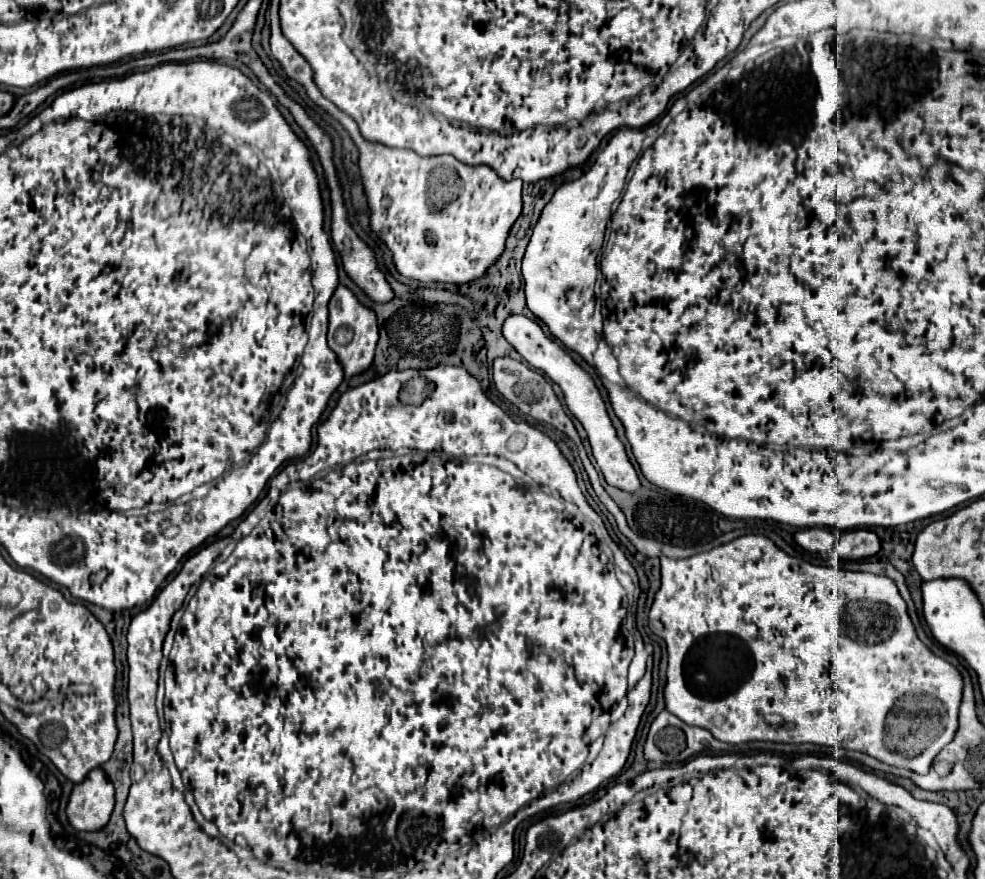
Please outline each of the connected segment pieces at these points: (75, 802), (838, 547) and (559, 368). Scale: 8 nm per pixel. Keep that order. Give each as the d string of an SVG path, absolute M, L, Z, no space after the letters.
M95 768L83 782L75 784L67 804L67 818L75 830L101 830L109 822L113 804L113 784L101 768Z
M868 529L847 530L837 540L833 552L843 560L863 560L879 552L881 540Z
M509 316L505 322L503 322L503 328L501 328L505 340L533 366L533 368L539 368L543 370L561 390L563 390L563 396L565 396L565 404L569 408L569 412L583 424L585 432L587 432L587 438L589 438L589 444L591 444L591 450L593 450L593 458L603 474L603 478L607 480L607 484L615 486L615 488L621 488L625 492L635 492L641 484L639 484L639 478L637 478L637 472L633 468L633 464L629 462L627 454L625 454L625 448L623 448L623 442L617 438L615 434L615 426L611 424L611 418L607 416L607 408L605 408L605 402L601 400L601 394L593 382L593 378L579 366L571 360L571 356L557 344L553 342L537 322L533 322L531 318L527 316Z

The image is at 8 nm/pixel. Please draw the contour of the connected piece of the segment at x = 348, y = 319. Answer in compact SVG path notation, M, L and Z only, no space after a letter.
M339 286L329 302L329 348L337 354L337 360L341 368L345 368L345 378L351 378L355 374L365 372L375 356L379 330L377 330L377 318L373 310L359 304L359 300L353 296L353 292L345 286Z

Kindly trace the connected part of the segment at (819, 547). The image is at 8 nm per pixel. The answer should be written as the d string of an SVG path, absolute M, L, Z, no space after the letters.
M807 528L807 530L797 530L793 534L793 540L807 552L829 552L835 544L835 536L827 528Z

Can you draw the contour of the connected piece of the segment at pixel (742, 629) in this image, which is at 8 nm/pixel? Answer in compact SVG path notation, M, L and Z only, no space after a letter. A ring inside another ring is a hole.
M757 534L741 536L709 552L701 552L701 554L695 554L683 560L661 556L661 588L655 594L653 606L649 610L649 628L653 630L653 634L665 640L667 654L669 654L667 684L663 690L665 710L675 714L689 726L709 730L721 742L745 744L753 740L769 740L769 742L793 742L793 744L811 742L811 744L843 746L847 750L869 754L889 766L899 766L899 768L913 770L917 774L925 774L929 772L937 752L941 752L941 748L945 748L957 732L957 714L959 714L959 704L961 704L963 678L953 664L935 656L917 638L913 622L907 614L907 604L901 598L895 582L891 578L875 576L867 572L845 570L839 567L813 566L801 558L793 558L785 554L767 536L757 536ZM937 734L939 734L939 748L935 746L929 748L931 742L937 740Z

